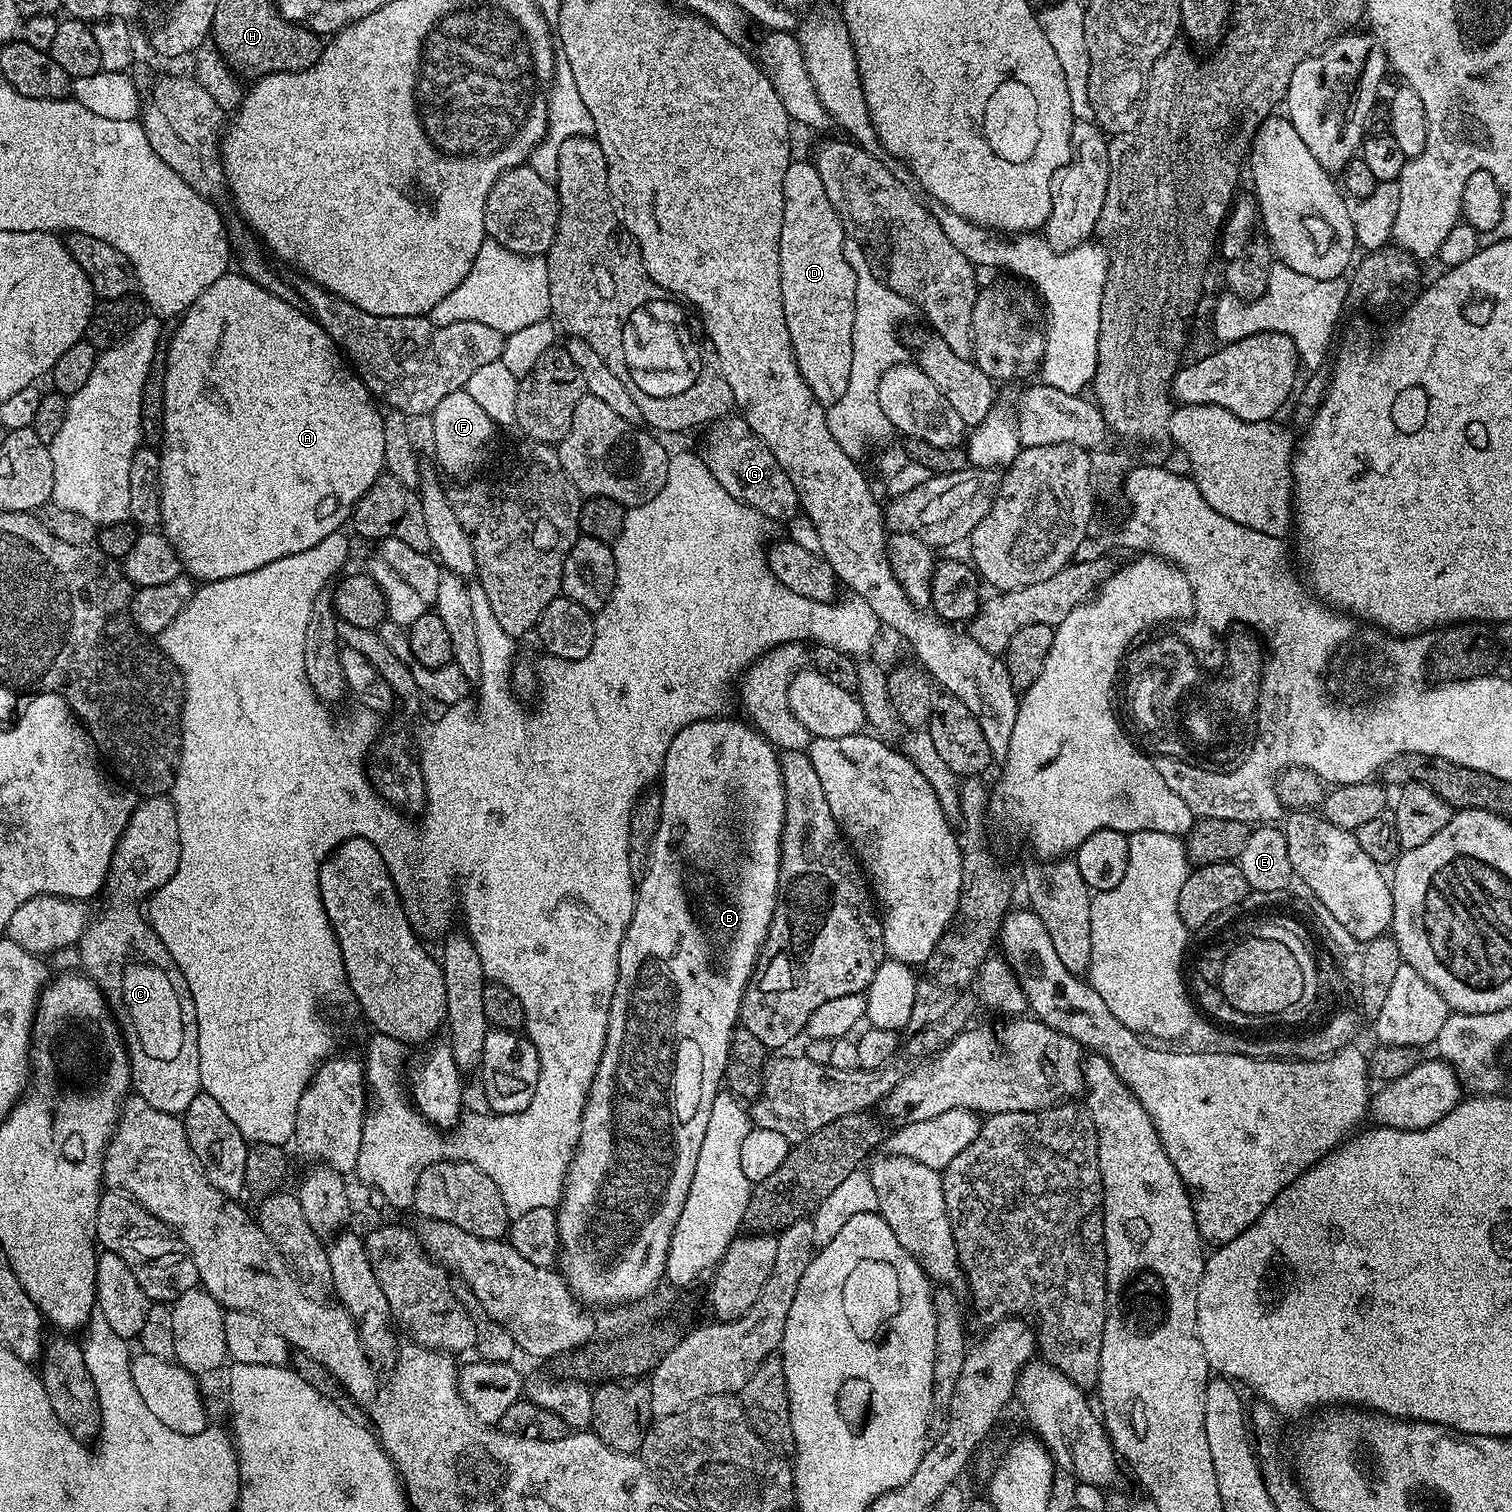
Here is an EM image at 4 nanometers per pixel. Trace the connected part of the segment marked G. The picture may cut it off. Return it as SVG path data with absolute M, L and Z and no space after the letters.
M732 414L715 421L705 432L708 433L704 436L704 445L698 448L699 455L710 471L723 474L720 485L726 494L730 494L730 498L738 498L738 502L758 510L772 522L788 520L792 515L797 515L800 499L794 490L794 482L790 482L786 470L778 466L778 458L770 454L766 442L762 442L762 438L750 430L745 420Z

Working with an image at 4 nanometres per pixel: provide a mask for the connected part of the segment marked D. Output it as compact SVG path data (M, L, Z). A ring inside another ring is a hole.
M800 158L793 159L786 170L786 178L782 178L782 198L784 213L780 239L780 277L786 326L790 330L794 358L798 362L798 370L806 386L810 386L814 398L818 398L820 404L831 406L839 402L842 394L846 394L846 386L850 386L850 362L854 338L856 279L854 270L850 270L850 262L846 262L844 227L840 215L836 213L836 208L830 206L830 198L826 198L826 186L822 186L822 178L815 163L808 161L807 164Z

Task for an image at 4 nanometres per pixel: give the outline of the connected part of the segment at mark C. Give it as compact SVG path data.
M167 795L141 799L112 855L112 865L106 881L108 901L97 914L96 920L87 921L84 935L79 942L83 971L99 986L108 1000L108 1007L118 1017L124 1043L128 1045L128 1056L132 1060L135 1095L154 1106L154 1110L162 1110L171 1116L184 1113L202 1090L198 1022L190 986L174 958L170 958L170 950L162 946L158 934L148 923L147 915L142 911L142 902L147 901L152 893L157 892L174 875L179 861L180 827L171 799Z

